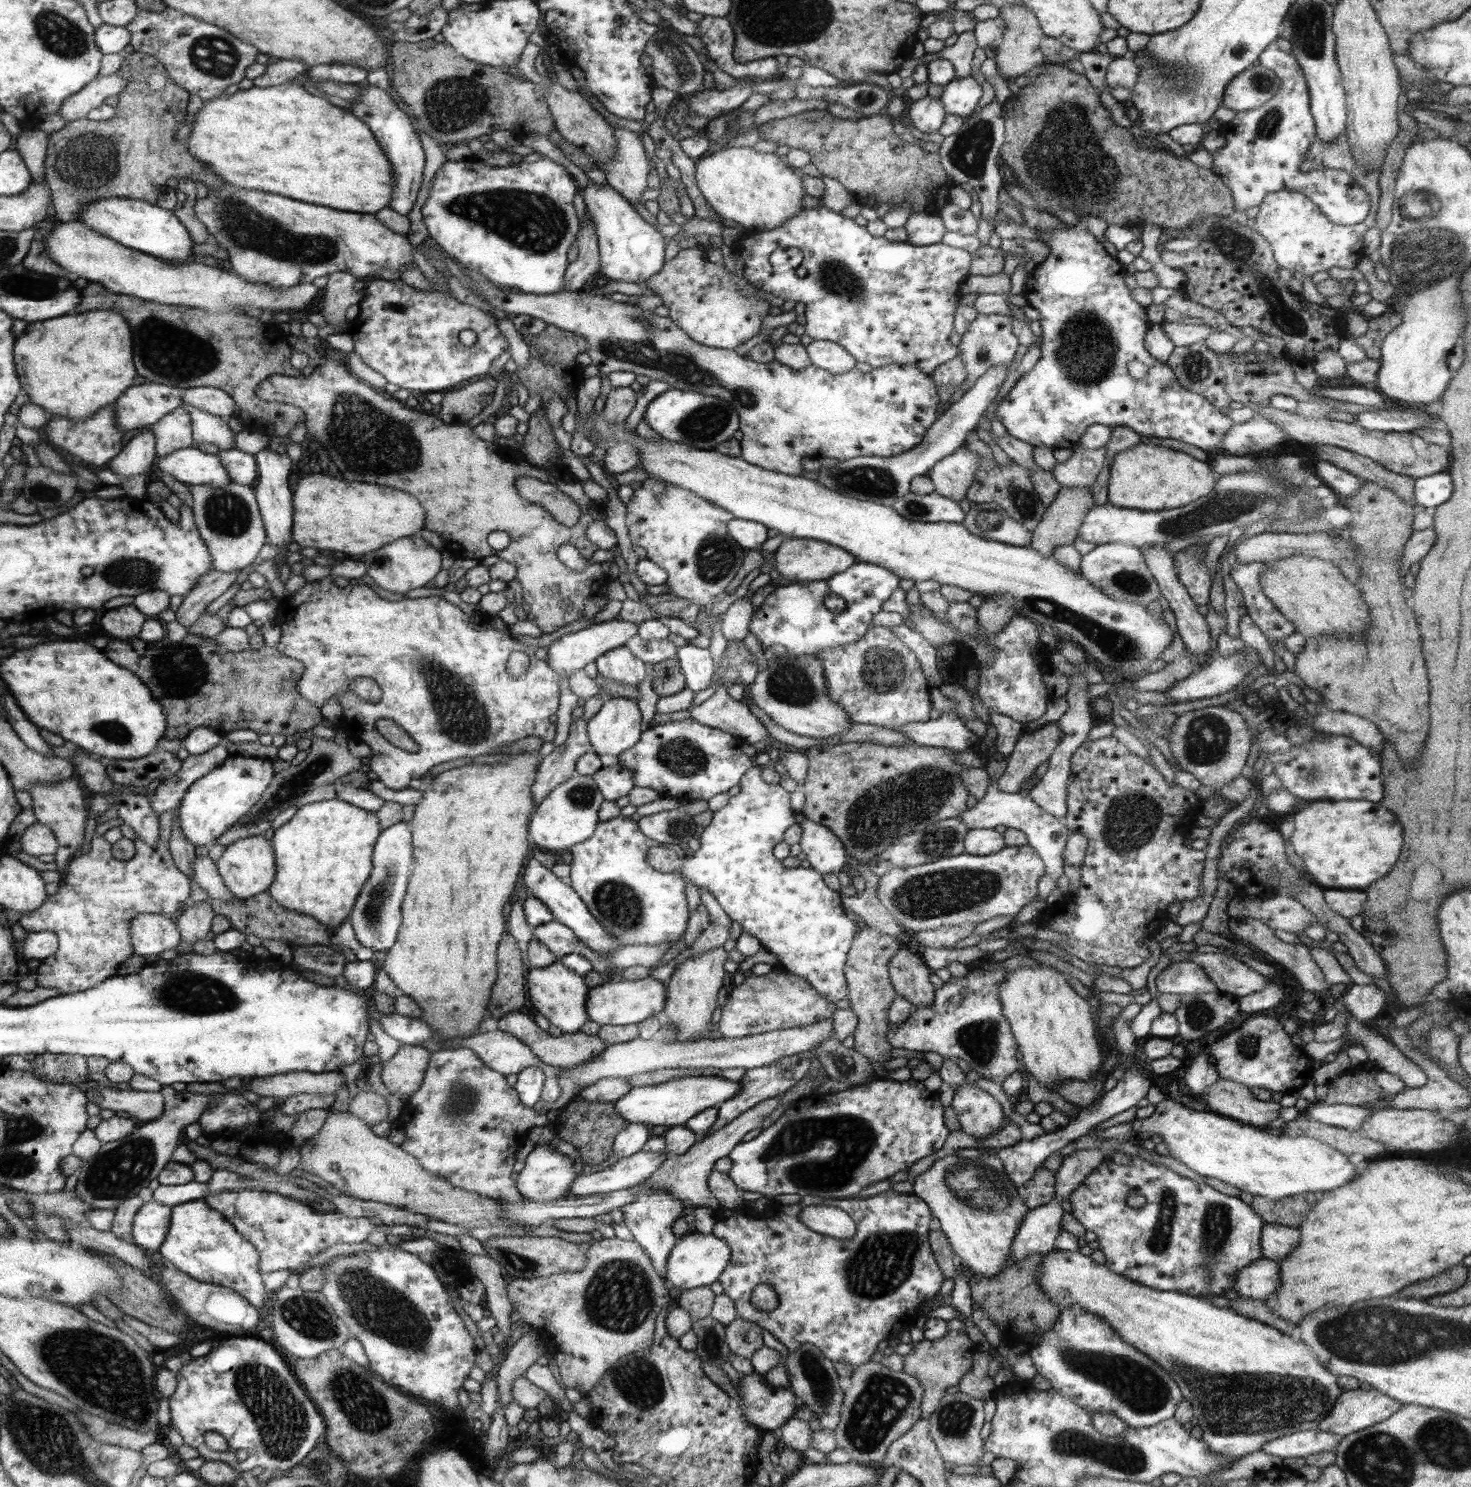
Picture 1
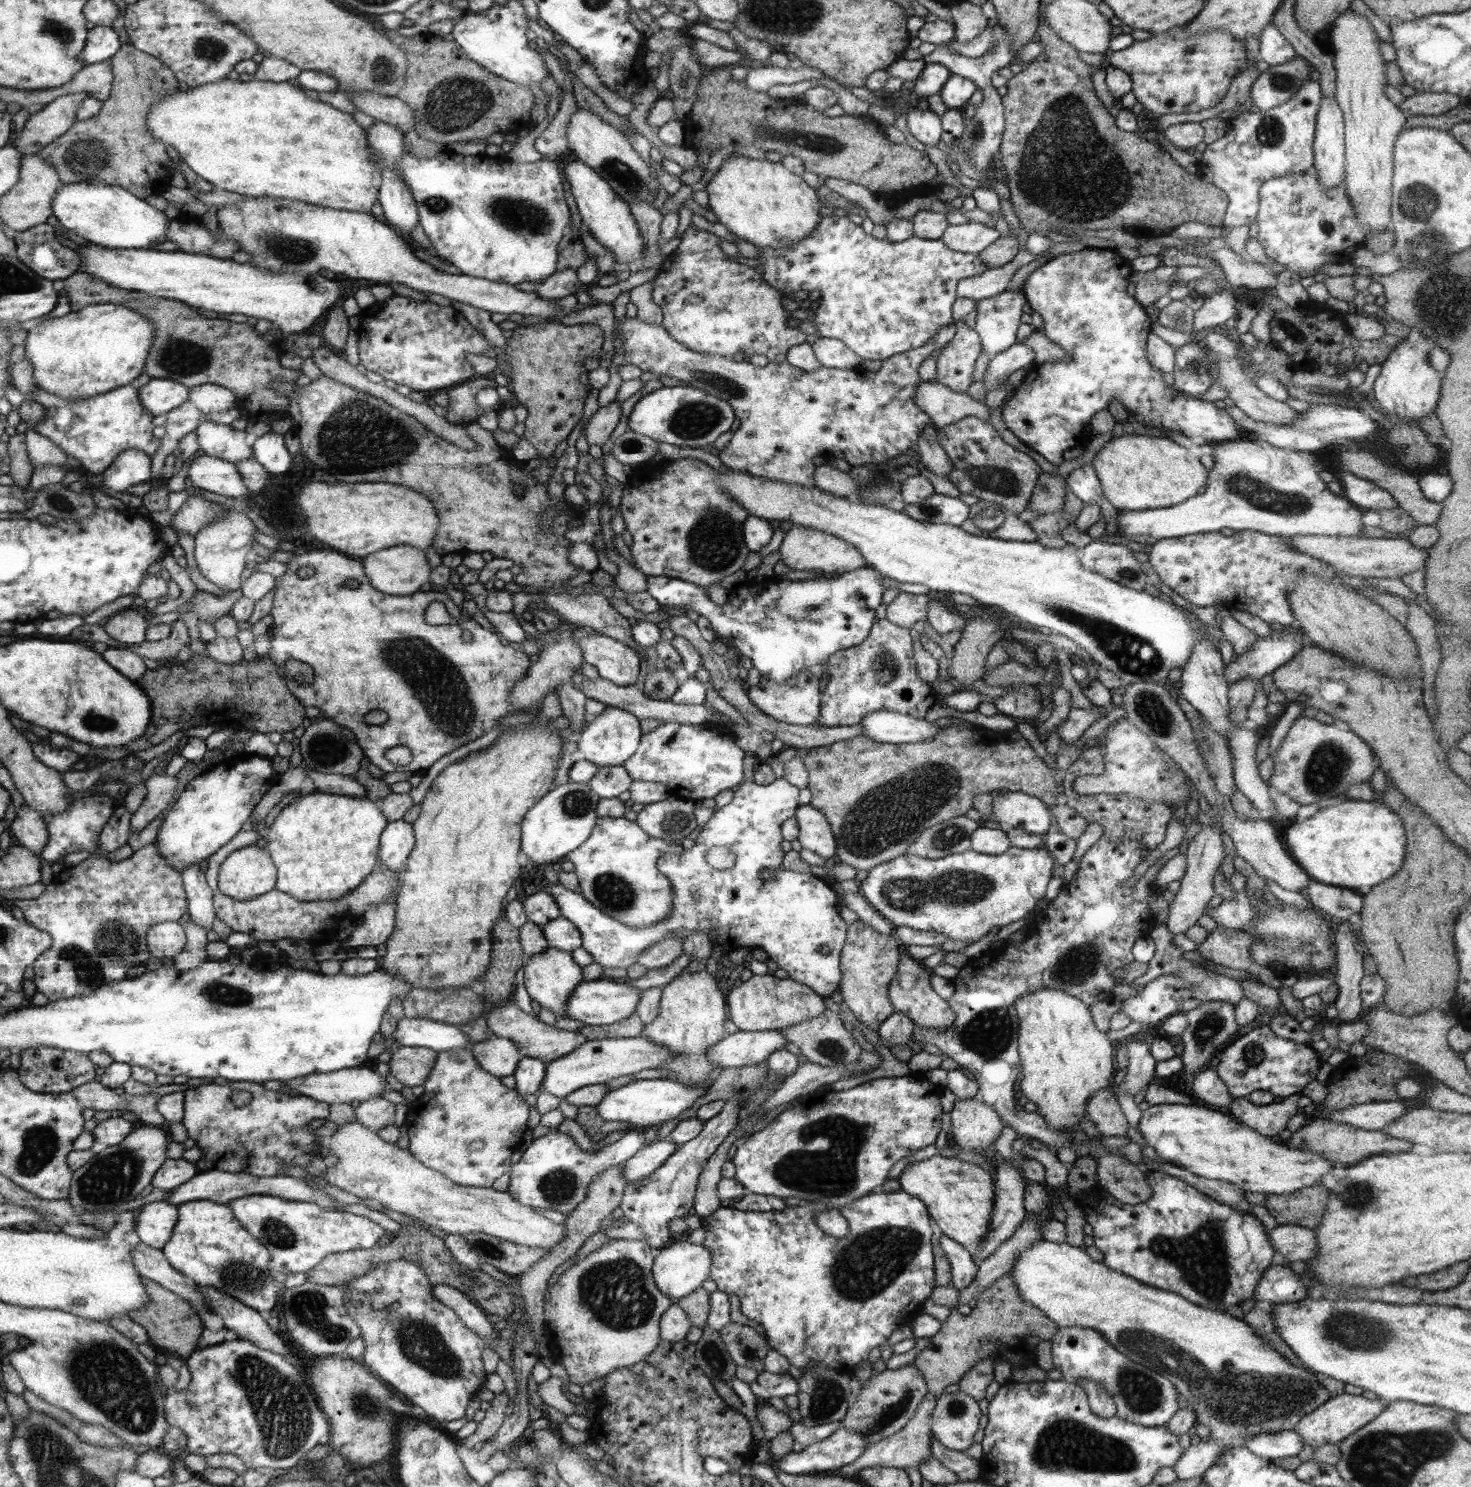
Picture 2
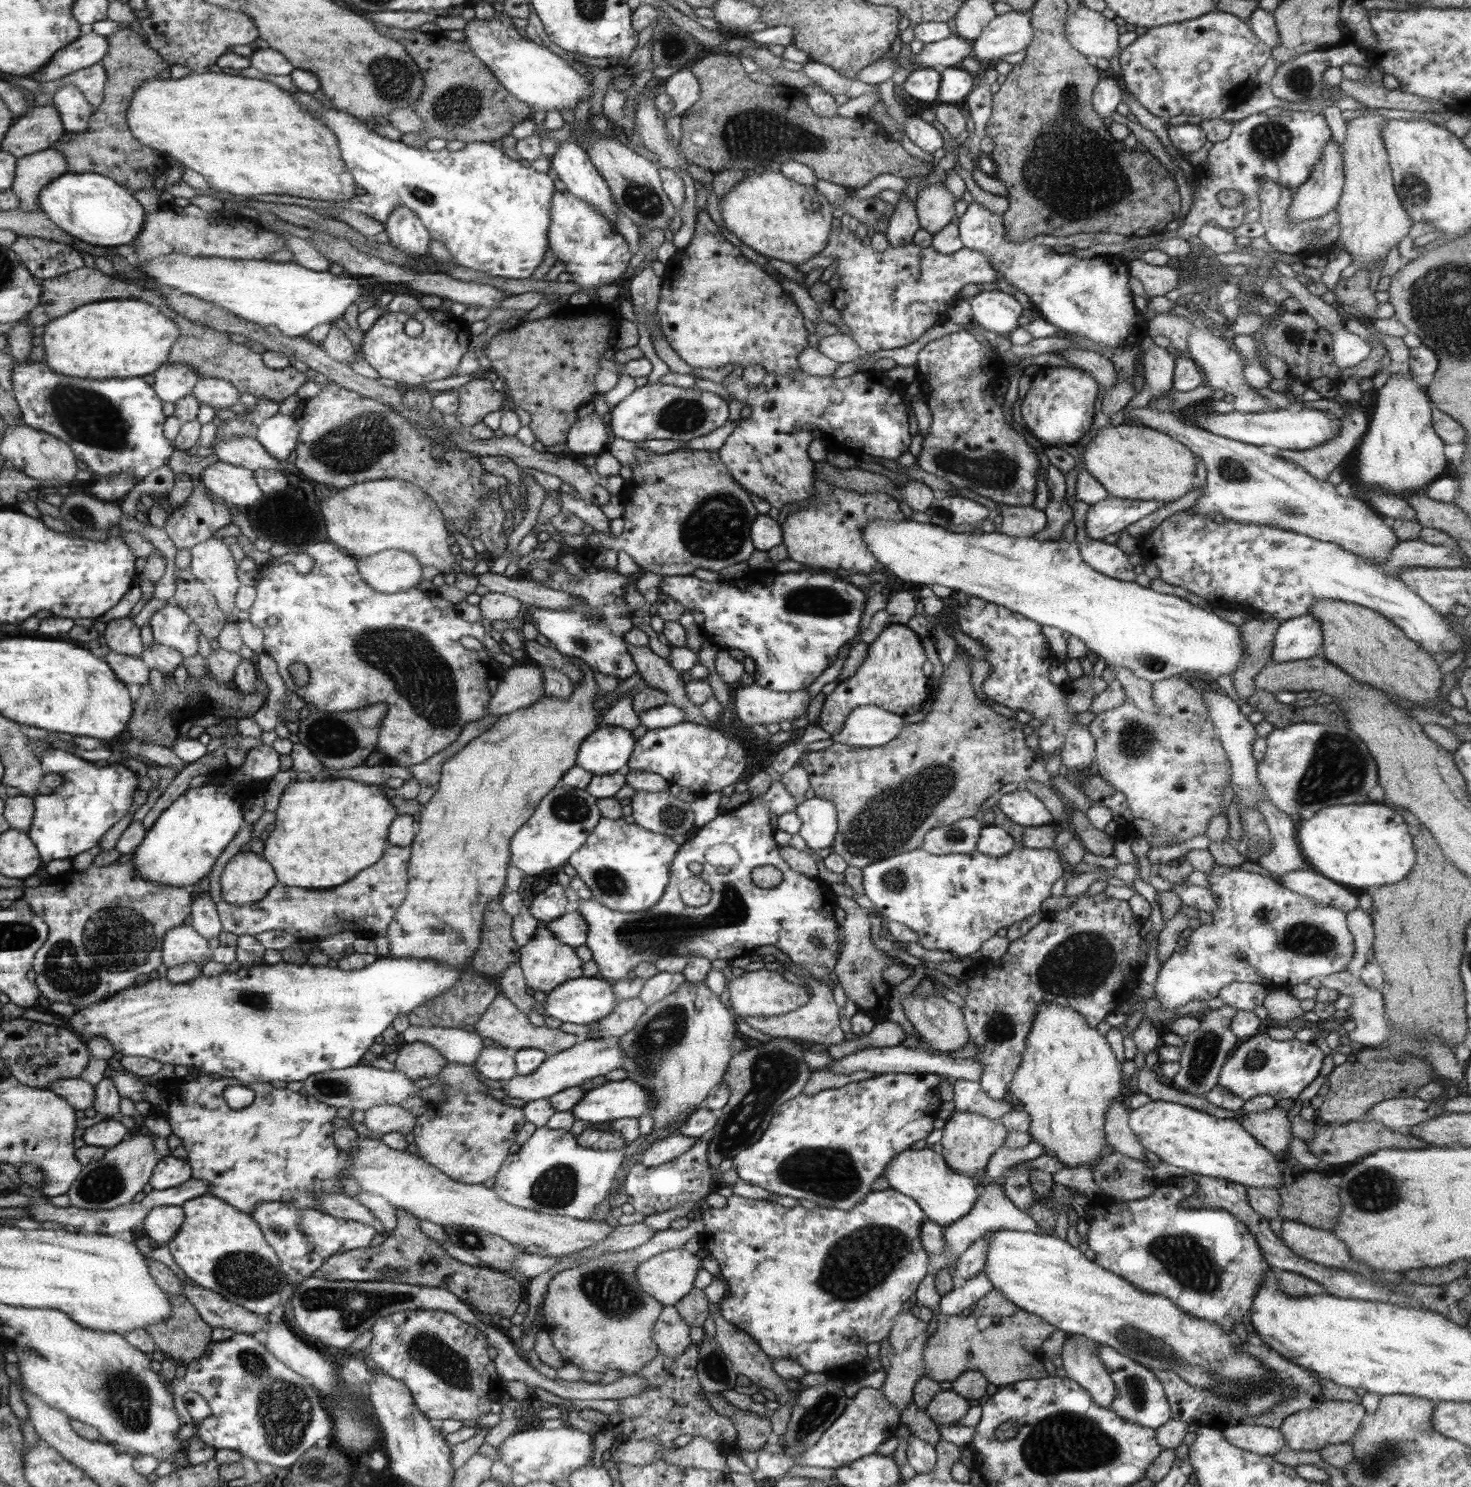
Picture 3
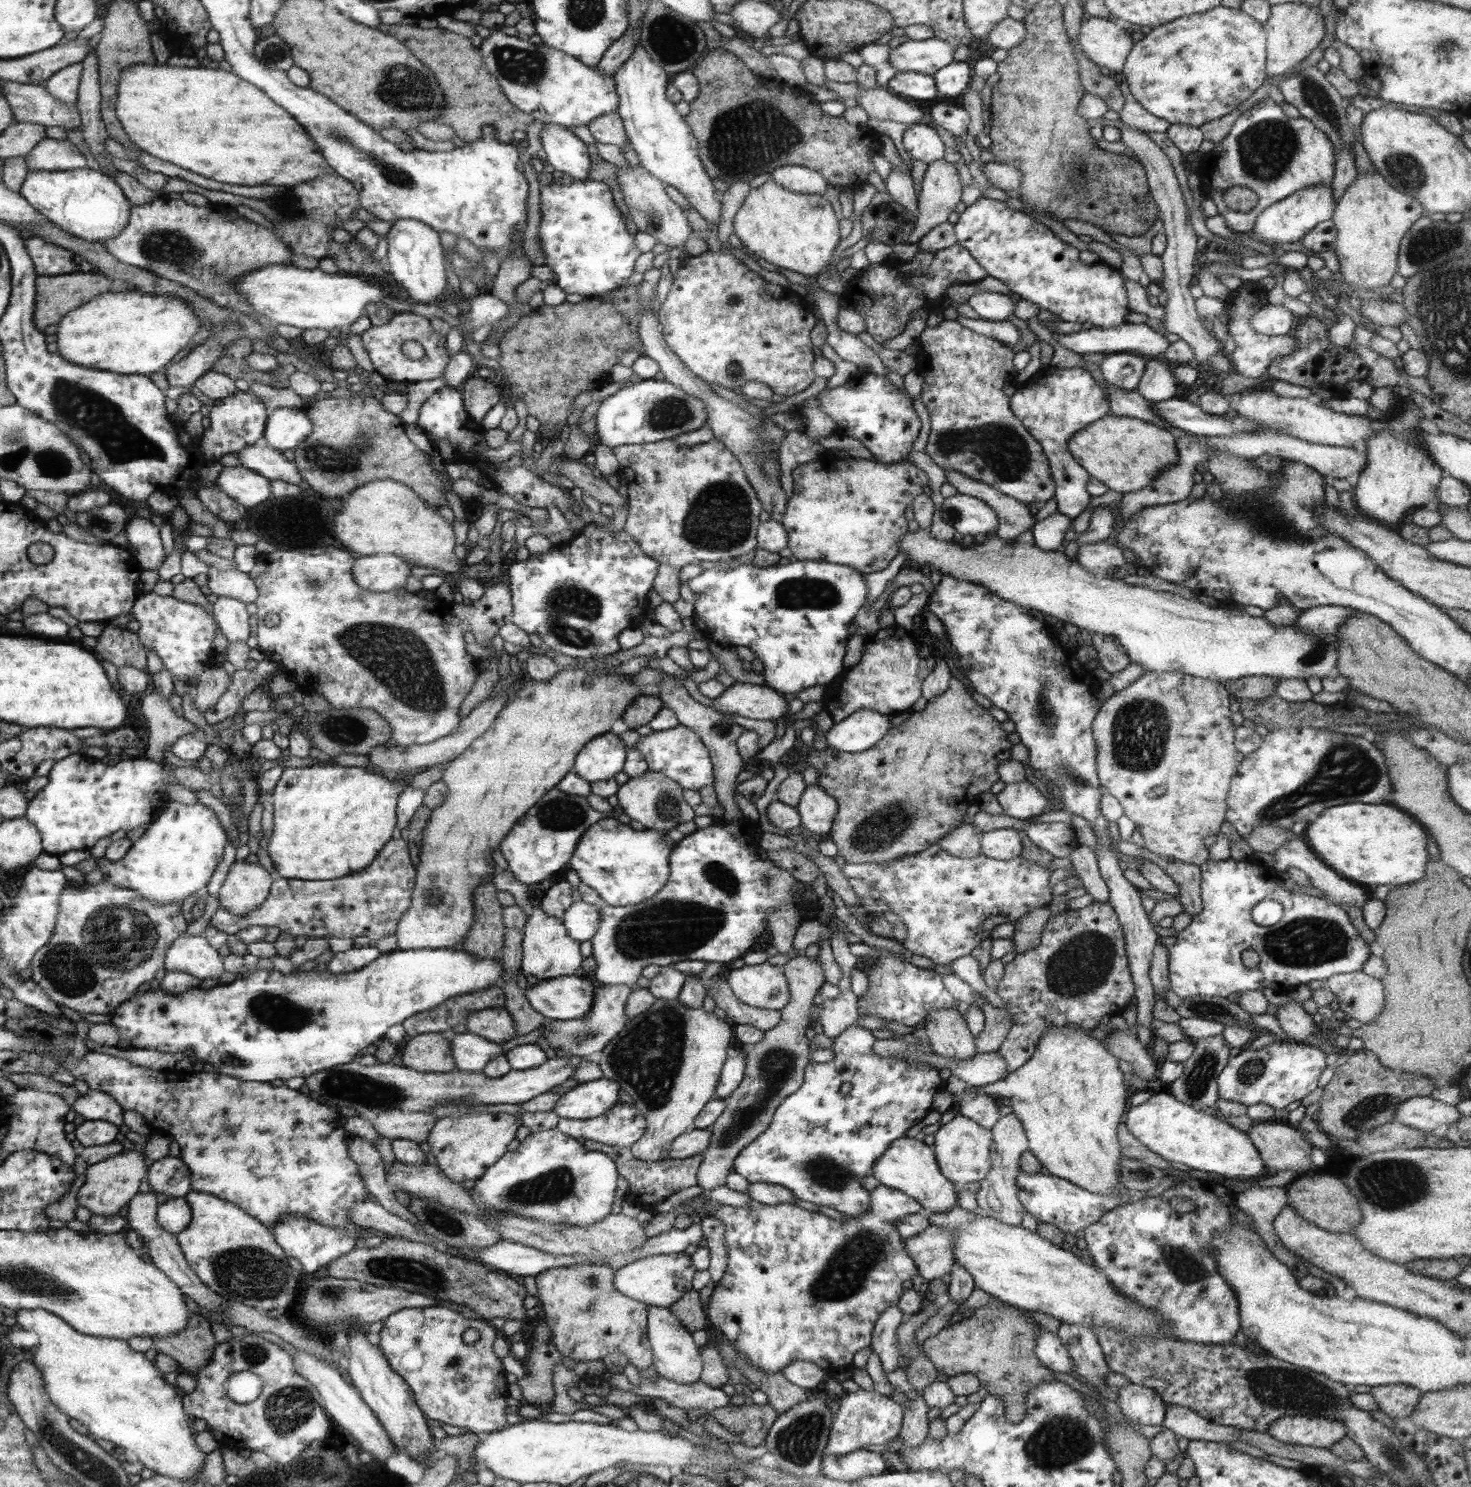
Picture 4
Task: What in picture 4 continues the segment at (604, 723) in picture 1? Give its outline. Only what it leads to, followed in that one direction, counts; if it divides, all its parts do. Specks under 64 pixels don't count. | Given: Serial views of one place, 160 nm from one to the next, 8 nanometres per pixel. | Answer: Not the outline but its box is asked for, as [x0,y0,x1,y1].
[573,732,627,782]

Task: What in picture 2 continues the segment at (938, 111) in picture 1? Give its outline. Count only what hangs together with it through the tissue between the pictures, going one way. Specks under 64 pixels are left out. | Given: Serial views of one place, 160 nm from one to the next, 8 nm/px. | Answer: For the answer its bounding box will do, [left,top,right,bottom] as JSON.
[907,108,941,147]

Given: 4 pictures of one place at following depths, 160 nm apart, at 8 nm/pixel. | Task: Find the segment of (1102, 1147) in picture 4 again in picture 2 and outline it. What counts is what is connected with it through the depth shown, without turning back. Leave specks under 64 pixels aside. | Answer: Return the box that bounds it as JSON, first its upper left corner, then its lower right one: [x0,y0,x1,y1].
[1015,988,1117,1134]

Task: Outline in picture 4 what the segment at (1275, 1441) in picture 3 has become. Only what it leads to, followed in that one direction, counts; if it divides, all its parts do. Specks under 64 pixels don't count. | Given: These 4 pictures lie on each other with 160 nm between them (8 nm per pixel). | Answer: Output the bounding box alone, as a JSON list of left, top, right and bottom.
[1163,1404,1242,1443]

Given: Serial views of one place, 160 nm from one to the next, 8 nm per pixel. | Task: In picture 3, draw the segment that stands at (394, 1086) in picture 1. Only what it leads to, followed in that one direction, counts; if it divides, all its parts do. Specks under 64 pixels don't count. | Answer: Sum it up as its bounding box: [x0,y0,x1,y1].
[395,1042,449,1080]

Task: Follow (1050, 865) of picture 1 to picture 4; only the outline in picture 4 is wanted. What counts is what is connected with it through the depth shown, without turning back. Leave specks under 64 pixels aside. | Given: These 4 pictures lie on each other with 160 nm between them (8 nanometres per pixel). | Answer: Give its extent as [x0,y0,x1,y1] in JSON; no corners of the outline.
[997,779,1049,820]

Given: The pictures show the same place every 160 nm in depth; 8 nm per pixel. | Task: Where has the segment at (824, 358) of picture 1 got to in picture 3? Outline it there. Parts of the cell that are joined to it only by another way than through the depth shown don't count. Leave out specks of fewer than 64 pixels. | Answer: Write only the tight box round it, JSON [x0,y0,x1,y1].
[818,332,867,364]

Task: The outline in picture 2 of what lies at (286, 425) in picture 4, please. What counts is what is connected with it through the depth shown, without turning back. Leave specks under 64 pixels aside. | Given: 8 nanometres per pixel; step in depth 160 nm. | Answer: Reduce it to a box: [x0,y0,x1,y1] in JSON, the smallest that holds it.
[254,431,293,478]

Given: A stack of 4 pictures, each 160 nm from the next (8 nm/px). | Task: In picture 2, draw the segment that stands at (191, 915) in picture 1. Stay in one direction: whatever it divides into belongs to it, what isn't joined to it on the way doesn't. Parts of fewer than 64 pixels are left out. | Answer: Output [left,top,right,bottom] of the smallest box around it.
[173,918,209,972]

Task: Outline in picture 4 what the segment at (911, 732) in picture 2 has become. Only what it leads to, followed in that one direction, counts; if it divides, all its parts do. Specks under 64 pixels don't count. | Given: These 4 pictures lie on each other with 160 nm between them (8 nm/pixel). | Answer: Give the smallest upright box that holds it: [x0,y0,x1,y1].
[825,710,891,752]

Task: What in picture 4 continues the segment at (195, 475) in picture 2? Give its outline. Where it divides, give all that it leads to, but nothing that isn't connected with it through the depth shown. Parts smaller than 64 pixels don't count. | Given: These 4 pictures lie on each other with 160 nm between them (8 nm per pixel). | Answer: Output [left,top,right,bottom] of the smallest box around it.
[216,466,272,507]

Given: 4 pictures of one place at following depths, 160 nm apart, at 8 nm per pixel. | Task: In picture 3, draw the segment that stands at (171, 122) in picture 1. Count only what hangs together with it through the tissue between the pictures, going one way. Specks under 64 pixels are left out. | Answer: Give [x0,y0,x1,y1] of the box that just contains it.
[54,26,171,192]

